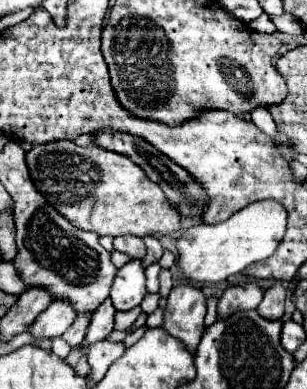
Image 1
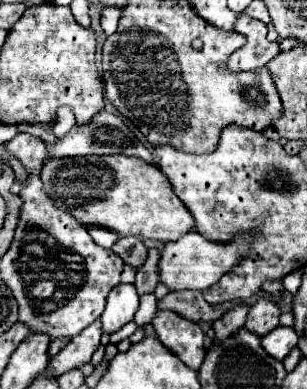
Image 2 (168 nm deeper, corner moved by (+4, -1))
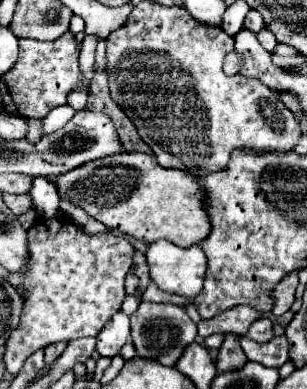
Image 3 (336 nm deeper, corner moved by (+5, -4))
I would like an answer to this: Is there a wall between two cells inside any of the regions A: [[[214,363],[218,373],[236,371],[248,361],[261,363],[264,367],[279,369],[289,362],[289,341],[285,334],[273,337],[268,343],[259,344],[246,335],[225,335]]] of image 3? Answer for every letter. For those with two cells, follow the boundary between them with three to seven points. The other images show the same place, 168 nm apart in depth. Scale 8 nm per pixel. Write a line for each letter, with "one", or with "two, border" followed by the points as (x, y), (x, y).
A: two, border (238, 336), (238, 345), (248, 360)

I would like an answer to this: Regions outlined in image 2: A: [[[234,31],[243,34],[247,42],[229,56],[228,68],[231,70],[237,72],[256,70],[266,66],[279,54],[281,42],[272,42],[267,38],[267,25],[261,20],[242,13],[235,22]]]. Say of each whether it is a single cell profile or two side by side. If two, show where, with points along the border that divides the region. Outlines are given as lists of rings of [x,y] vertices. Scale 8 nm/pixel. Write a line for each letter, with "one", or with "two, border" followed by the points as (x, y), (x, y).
A: one

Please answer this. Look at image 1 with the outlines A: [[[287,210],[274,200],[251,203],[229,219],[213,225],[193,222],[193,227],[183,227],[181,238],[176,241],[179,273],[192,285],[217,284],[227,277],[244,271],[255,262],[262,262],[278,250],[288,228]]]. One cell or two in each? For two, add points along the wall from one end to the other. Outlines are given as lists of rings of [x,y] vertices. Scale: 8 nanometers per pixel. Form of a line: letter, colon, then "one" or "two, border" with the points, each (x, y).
A: one

